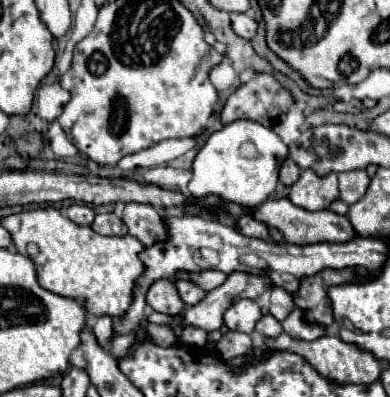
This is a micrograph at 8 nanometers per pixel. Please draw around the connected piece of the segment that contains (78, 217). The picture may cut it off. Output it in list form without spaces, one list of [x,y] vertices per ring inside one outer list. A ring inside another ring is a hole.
[[[69,205],[65,209],[65,215],[77,225],[91,225],[91,221],[95,217],[95,213],[89,205]]]

